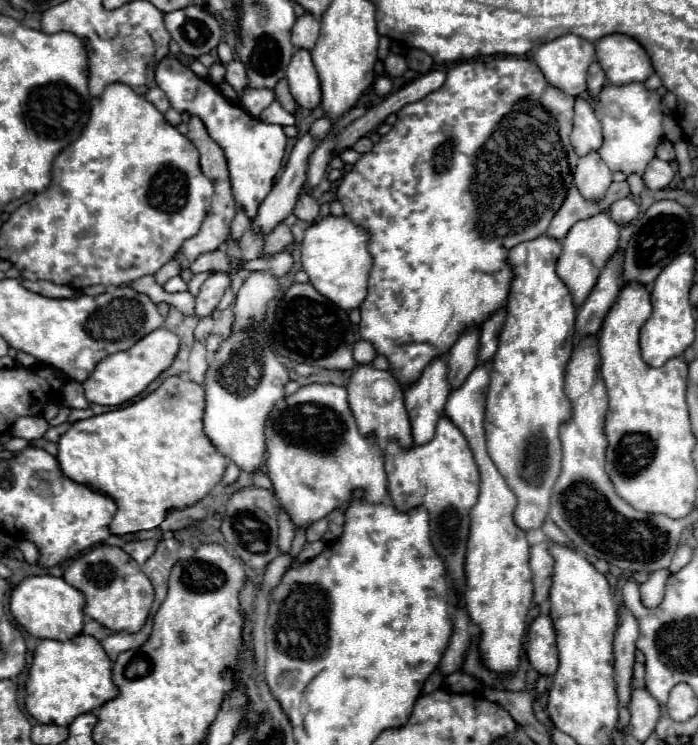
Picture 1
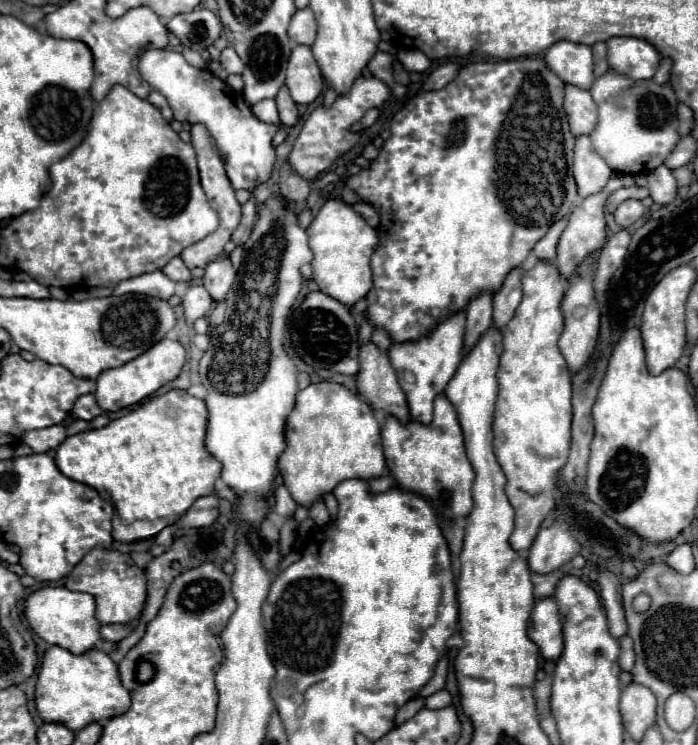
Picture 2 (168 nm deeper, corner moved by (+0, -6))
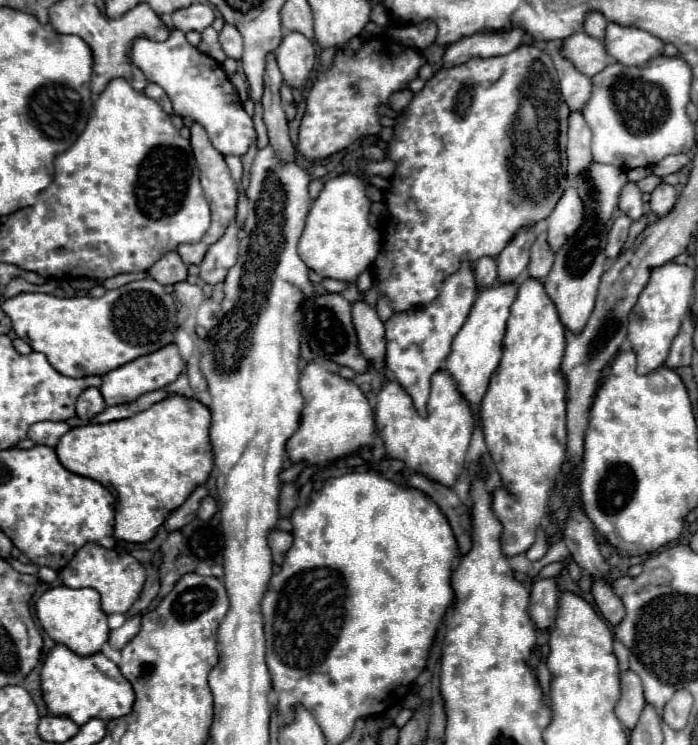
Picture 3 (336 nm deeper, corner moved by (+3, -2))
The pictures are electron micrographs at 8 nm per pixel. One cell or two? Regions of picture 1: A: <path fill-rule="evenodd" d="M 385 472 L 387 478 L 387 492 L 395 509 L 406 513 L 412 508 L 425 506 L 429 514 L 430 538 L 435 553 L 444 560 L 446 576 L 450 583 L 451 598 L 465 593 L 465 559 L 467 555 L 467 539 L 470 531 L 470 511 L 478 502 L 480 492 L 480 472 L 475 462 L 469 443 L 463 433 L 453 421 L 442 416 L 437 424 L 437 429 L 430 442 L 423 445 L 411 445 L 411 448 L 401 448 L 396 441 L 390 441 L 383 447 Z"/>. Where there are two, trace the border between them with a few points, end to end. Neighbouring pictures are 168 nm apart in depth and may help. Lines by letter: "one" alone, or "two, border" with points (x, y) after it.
A: one

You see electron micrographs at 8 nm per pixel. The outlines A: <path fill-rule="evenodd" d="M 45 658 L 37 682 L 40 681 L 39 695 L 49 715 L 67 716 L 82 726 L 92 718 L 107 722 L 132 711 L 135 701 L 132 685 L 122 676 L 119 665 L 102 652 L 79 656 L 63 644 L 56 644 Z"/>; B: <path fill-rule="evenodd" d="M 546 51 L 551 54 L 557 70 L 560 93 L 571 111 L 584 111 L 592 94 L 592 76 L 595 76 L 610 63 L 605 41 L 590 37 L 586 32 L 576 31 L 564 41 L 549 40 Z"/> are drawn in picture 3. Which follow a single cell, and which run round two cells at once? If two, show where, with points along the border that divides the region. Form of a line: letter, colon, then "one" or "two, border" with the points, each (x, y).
A: one
B: two, border (561, 41), (558, 53), (578, 71), (590, 78)

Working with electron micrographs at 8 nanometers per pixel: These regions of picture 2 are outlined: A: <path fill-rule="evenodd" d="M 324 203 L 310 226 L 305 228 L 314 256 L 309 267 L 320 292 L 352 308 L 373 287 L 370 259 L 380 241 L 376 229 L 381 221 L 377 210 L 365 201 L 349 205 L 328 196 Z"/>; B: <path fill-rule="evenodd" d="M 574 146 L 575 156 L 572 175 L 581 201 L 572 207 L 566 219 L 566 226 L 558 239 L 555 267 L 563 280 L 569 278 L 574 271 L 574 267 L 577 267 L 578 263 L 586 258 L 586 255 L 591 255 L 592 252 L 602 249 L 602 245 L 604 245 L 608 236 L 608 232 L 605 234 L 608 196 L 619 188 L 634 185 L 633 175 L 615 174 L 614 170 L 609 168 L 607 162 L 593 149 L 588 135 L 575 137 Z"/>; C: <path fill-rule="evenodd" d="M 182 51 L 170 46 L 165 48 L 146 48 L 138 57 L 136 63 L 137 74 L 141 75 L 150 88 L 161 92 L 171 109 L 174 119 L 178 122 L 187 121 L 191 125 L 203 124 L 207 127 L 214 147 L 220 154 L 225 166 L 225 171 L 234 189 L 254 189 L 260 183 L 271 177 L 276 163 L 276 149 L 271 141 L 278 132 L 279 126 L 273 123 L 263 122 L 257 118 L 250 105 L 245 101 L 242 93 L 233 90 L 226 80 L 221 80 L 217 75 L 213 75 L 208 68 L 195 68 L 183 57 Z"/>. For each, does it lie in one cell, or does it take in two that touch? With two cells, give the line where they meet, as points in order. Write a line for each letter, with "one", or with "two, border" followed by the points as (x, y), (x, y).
A: two, border (352, 205), (363, 218), (375, 229)
B: two, border (614, 173), (598, 191), (587, 195), (581, 200)
C: one

